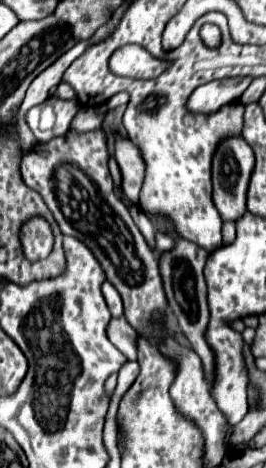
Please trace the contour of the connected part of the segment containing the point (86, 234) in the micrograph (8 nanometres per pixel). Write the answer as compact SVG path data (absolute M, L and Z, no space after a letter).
M101 129L89 131L89 133L75 133L75 131L67 131L61 137L55 137L47 143L37 143L21 161L21 175L23 181L29 189L37 191L45 203L49 203L49 209L53 213L53 217L57 219L63 235L73 235L79 241L83 241L93 255L97 257L99 265L103 267L107 281L119 291L123 305L125 305L125 319L129 321L129 325L137 331L149 331L149 317L151 313L159 311L163 313L163 317L167 315L167 307L165 307L165 293L161 291L161 279L159 279L159 267L157 267L157 257L153 253L153 249L149 247L149 243L145 241L145 237L141 235L141 231L137 229L137 225L133 223L127 207L123 201L117 199L115 191L113 191L113 181L109 175L109 167L107 167L107 143L105 143L105 133Z

